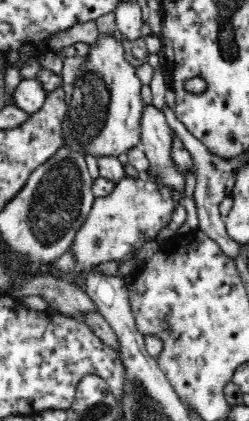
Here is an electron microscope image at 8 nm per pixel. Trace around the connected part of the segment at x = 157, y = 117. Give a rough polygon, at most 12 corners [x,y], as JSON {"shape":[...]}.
{"shape":[[144,103],[141,147],[155,181],[184,191],[171,157],[172,129],[161,109]]}

